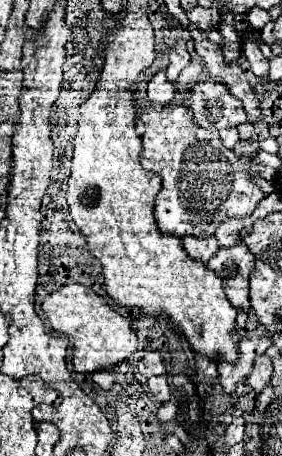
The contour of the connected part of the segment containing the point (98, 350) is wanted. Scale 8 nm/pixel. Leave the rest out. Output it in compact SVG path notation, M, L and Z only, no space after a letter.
M66 283L44 299L42 309L52 329L72 341L72 361L78 373L94 373L98 369L114 367L138 349L138 337L132 327L132 319L114 311L106 299L90 287L80 283Z

